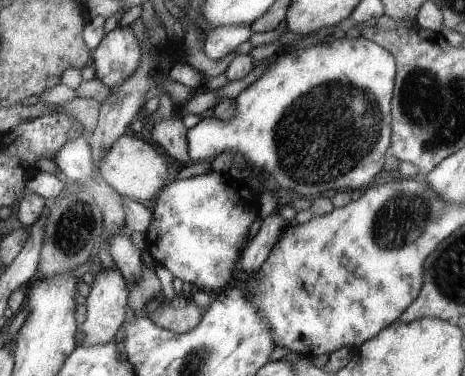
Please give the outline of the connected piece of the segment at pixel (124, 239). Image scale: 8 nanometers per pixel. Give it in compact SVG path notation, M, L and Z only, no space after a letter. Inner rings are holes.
M125 230L121 234L104 236L105 239L112 239L110 242L110 254L128 282L138 282L144 270L140 250L132 244L130 232Z

